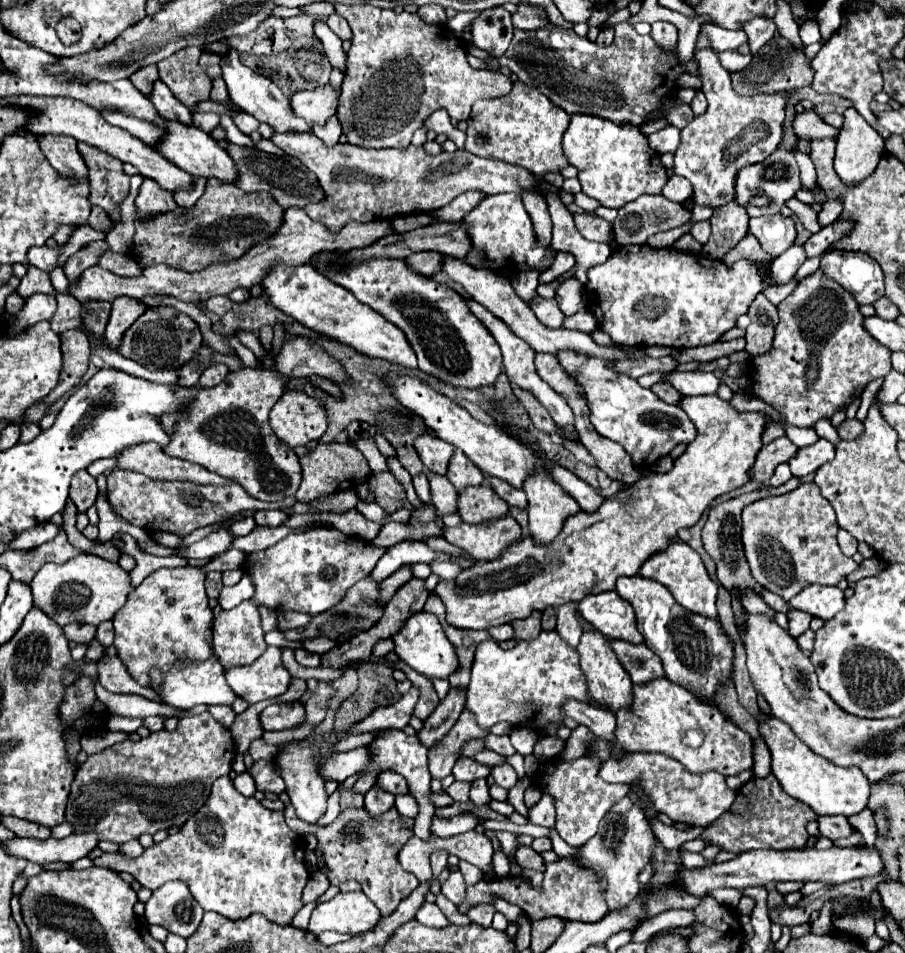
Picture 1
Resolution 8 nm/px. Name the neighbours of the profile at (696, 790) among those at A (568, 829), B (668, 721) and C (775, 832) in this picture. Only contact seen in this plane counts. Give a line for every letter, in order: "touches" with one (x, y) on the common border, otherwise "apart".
A: touches (608, 781)
B: touches (678, 762)
C: touches (724, 811)

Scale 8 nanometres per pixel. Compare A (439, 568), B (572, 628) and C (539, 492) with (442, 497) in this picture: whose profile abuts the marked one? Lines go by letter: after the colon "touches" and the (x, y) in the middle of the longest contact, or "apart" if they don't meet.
A: apart
B: apart
C: apart

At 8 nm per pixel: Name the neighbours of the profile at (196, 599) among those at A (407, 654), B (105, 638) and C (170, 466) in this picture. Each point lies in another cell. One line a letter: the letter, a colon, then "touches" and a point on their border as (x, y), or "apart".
A: apart
B: touches (114, 631)
C: apart

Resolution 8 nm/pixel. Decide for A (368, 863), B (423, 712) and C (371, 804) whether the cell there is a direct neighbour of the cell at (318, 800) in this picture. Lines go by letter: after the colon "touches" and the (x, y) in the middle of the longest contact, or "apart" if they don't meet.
A: touches (299, 817)
B: apart
C: apart

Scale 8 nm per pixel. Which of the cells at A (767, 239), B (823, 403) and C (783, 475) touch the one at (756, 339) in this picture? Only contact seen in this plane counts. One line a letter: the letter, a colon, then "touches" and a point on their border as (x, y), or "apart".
A: apart
B: touches (773, 335)
C: apart

